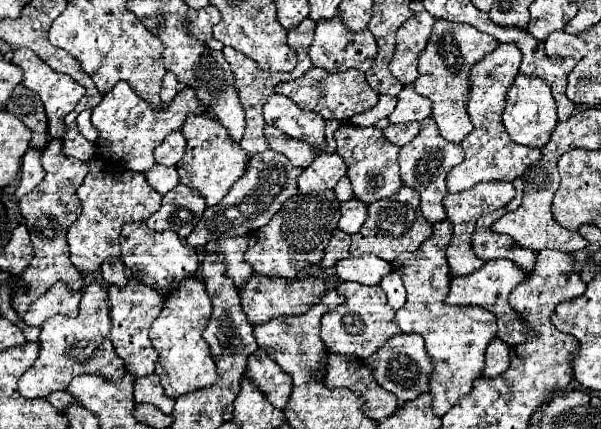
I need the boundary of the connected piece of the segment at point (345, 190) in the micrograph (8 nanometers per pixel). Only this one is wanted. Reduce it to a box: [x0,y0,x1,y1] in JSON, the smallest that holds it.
[335,175,353,201]

